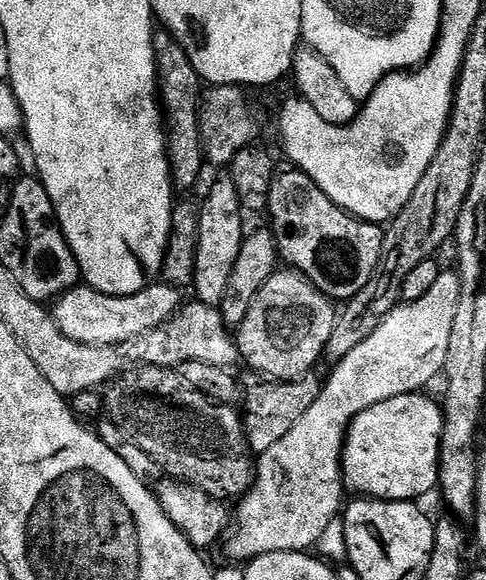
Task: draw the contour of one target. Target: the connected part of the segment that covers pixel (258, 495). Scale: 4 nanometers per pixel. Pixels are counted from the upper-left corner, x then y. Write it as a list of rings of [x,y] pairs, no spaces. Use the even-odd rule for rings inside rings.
[[[442,270],[435,286],[419,297],[419,301],[402,302],[363,341],[363,345],[355,345],[341,363],[332,368],[329,380],[324,380],[319,397],[315,397],[315,405],[299,417],[299,422],[286,433],[271,449],[260,452],[255,463],[255,478],[249,492],[241,496],[235,507],[235,518],[231,530],[224,540],[223,548],[233,561],[252,561],[260,555],[276,551],[308,552],[316,548],[319,537],[323,537],[323,529],[338,518],[342,510],[341,491],[343,492],[343,476],[341,474],[341,454],[345,448],[345,435],[349,431],[349,423],[363,409],[371,409],[371,405],[379,405],[379,401],[387,401],[391,397],[412,395],[425,389],[433,378],[440,376],[445,370],[447,361],[447,344],[451,341],[451,325],[455,322],[455,309],[459,309],[459,293],[461,292],[461,276],[456,270]]]

